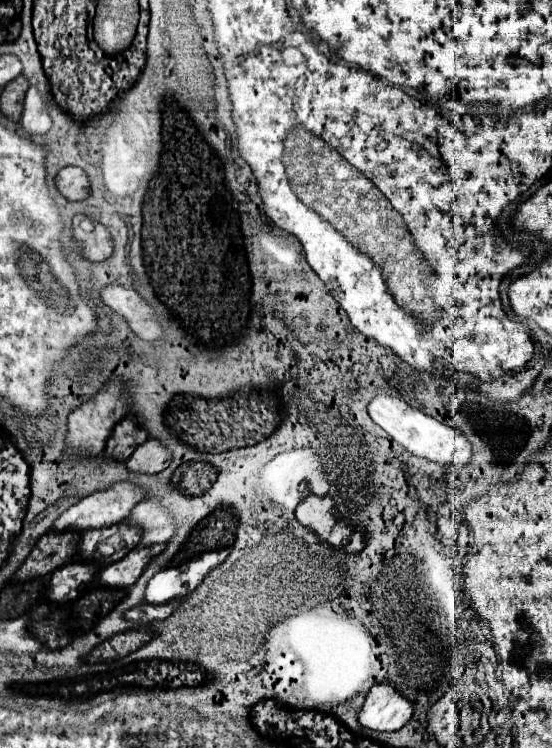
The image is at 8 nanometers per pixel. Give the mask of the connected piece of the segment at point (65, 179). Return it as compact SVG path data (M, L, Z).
M65 166L55 176L57 190L67 200L85 200L89 196L89 180L81 168Z

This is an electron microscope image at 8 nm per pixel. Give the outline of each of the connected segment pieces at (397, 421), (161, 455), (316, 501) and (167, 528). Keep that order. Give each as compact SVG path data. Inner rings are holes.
M375 396L369 402L367 412L369 412L371 420L393 438L393 442L401 444L403 448L407 448L411 454L415 454L419 458L425 458L425 460L431 460L437 464L457 464L457 466L461 466L461 460L471 460L471 444L467 442L467 438L463 438L463 434L459 430L447 426L441 420L435 420L435 418L423 414L421 410L411 408L401 398Z
M147 442L143 446L137 446L131 458L125 462L125 466L133 472L143 472L143 474L157 474L167 468L171 460L171 454L159 444L159 442Z
M309 494L297 506L295 516L305 528L309 528L319 538L319 542L335 550L345 550L345 554L359 554L363 550L363 534L353 532L343 522L335 520L331 498L327 496L319 498ZM345 540L351 540L351 542L347 542L343 548Z
M157 500L139 502L139 506L135 506L135 510L131 510L131 514L123 522L131 522L131 526L139 526L141 542L137 548L163 544L175 532L171 524L171 516L161 508Z

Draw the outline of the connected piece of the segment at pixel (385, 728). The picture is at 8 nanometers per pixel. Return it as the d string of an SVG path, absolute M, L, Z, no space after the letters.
M375 684L357 716L357 722L373 732L395 732L409 722L411 714L411 702L397 694L391 684Z

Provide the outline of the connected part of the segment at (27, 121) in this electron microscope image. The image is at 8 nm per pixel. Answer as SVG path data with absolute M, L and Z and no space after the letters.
M29 86L29 90L27 90L21 126L27 134L45 134L51 128L51 118L47 114L47 106L35 86Z

